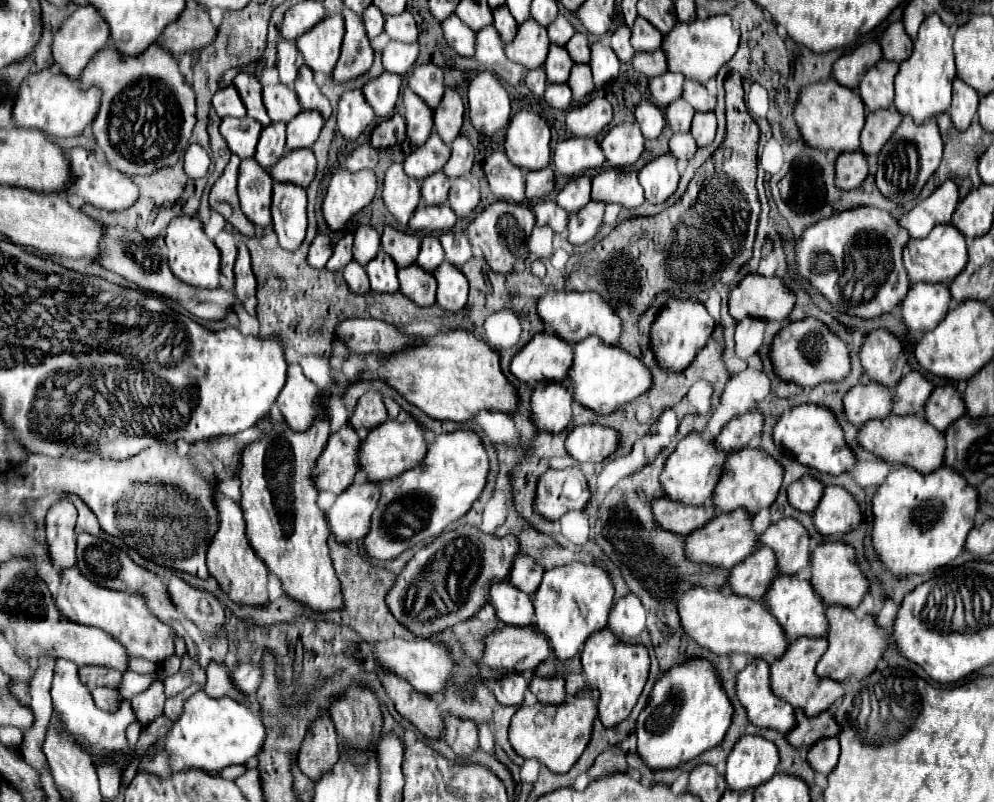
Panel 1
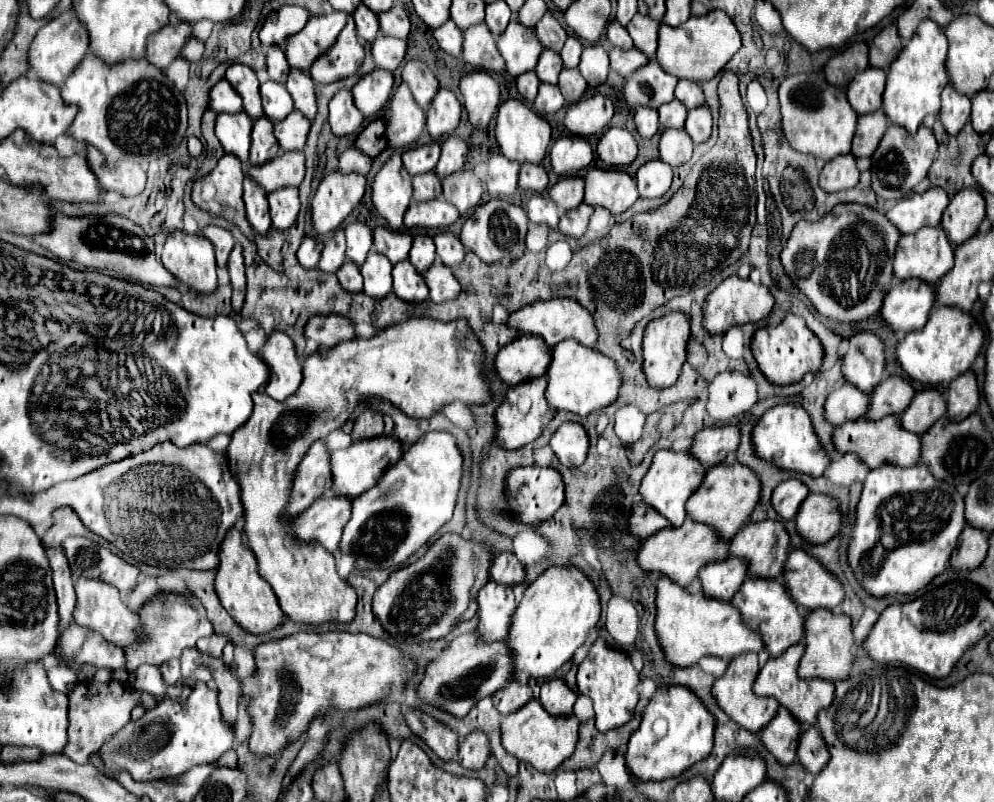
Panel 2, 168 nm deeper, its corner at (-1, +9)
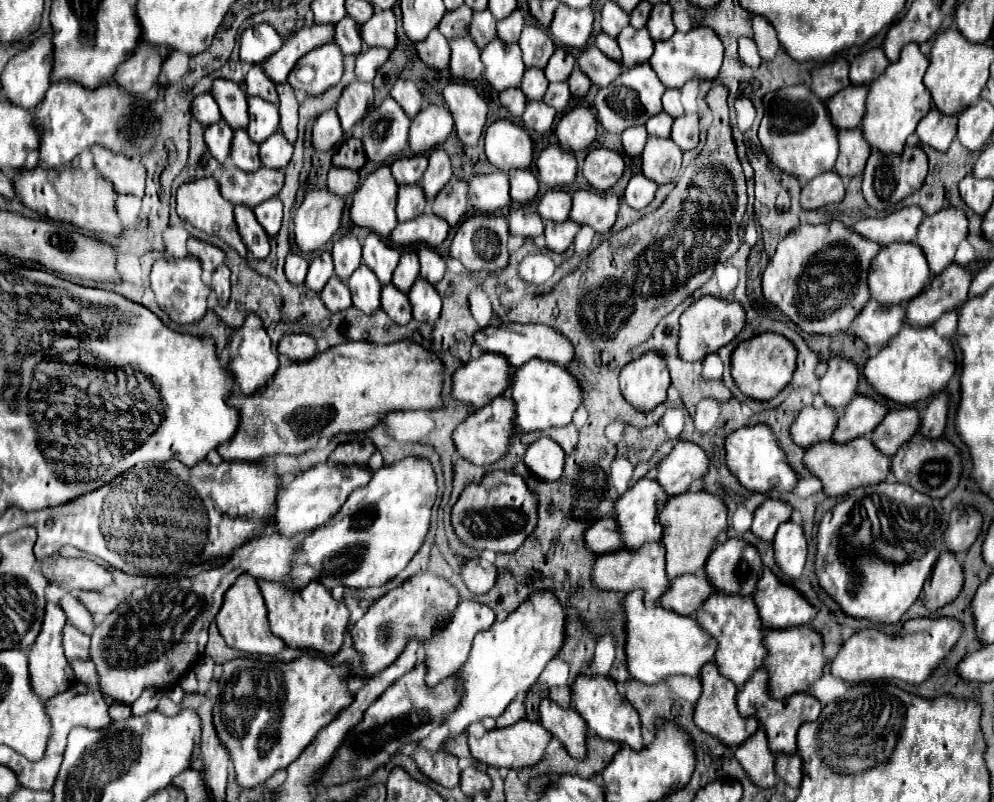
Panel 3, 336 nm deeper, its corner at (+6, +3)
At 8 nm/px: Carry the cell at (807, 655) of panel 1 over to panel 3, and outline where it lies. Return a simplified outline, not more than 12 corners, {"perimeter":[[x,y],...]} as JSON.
{"perimeter":[[760,667],[736,697],[742,717],[764,725],[772,753],[796,753],[798,727],[822,703],[774,699]]}

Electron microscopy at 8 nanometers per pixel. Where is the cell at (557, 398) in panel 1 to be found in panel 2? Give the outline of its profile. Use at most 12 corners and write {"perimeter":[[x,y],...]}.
{"perimeter":[[547,379],[509,387],[495,409],[495,441],[521,449],[541,435]]}

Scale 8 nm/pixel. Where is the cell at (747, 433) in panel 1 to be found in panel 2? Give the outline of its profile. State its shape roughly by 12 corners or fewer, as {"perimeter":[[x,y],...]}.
{"perimeter":[[707,427],[689,453],[705,469],[739,447],[739,427]]}

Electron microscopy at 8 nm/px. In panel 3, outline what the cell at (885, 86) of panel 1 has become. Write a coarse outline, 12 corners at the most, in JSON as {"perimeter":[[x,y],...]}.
{"perimeter":[[848,85],[828,101],[838,129],[860,127],[868,85]]}

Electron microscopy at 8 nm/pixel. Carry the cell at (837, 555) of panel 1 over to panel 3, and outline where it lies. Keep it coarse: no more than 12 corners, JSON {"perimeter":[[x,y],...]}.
{"perimeter":[[760,571],[754,601],[768,629],[808,625],[818,609]]}

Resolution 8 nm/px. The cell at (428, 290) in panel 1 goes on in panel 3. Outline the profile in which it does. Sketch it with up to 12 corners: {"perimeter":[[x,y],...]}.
{"perimeter":[[382,287],[382,309],[398,325],[412,319],[408,295]]}

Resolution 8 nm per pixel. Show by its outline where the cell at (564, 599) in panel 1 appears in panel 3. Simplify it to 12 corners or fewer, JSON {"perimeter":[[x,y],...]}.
{"perimeter":[[538,589],[474,637],[450,737],[498,717],[560,653],[568,615]]}

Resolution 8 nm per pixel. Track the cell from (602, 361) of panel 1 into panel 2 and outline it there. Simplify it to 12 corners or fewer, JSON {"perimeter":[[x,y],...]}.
{"perimeter":[[571,339],[553,347],[545,397],[585,417],[619,393],[617,365]]}

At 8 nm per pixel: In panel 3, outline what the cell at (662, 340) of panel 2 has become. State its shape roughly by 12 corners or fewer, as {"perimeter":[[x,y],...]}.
{"perimeter":[[646,351],[620,373],[624,399],[640,411],[664,403],[664,353]]}

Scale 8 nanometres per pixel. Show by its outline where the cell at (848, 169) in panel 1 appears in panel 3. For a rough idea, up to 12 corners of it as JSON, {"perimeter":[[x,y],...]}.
{"perimeter":[[836,171],[822,173],[802,187],[804,209],[844,199]]}

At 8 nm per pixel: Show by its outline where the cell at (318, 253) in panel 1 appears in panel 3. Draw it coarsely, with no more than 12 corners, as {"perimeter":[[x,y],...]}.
{"perimeter":[[290,253],[284,271],[290,283],[304,283],[308,261]]}

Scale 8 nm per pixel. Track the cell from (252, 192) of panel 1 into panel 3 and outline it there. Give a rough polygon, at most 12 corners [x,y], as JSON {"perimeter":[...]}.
{"perimeter":[[246,205],[234,207],[242,241],[254,259],[266,259],[270,239]]}

